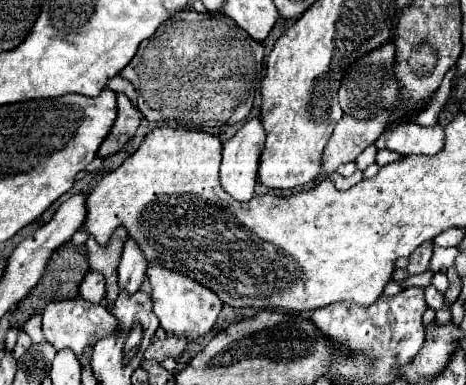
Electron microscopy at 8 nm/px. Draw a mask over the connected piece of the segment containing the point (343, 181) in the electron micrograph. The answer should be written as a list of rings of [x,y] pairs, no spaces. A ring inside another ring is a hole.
[[[357,170],[353,176],[349,176],[349,178],[343,178],[343,176],[339,176],[337,171],[329,174],[330,180],[339,188],[339,190],[347,190],[347,188],[351,188],[351,186],[355,186],[359,180],[363,180],[363,173],[360,170]]]

